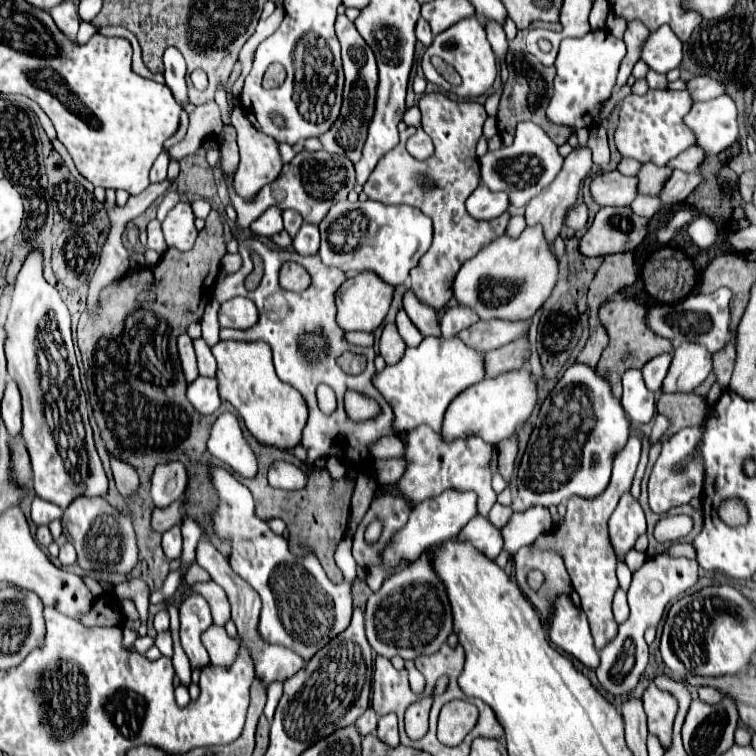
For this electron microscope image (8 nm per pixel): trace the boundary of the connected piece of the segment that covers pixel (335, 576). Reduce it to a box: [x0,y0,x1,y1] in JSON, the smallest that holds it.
[242,452,354,582]

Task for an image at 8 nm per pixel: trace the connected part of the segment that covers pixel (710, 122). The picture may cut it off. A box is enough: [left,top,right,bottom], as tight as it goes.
[684,94,738,156]

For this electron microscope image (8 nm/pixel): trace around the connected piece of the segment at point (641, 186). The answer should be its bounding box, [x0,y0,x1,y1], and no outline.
[636,164,672,194]

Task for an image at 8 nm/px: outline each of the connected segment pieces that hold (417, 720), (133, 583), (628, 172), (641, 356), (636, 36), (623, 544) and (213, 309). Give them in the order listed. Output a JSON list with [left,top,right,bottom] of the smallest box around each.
[[404,696,433,740],[114,578,152,635],[616,158,640,176],[598,300,672,398],[616,22,648,88],[610,492,646,562],[200,300,220,346]]

